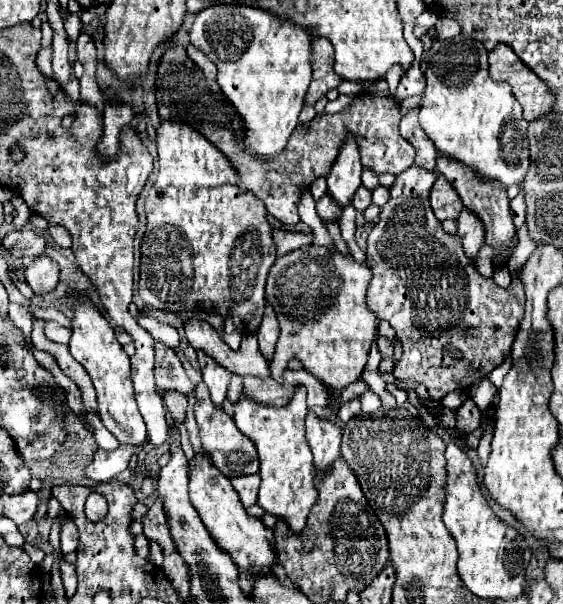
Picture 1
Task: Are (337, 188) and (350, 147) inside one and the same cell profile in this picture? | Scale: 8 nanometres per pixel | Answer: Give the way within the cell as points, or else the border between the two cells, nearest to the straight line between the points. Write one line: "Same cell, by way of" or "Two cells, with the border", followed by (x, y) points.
Same cell, by way of (341, 186)

